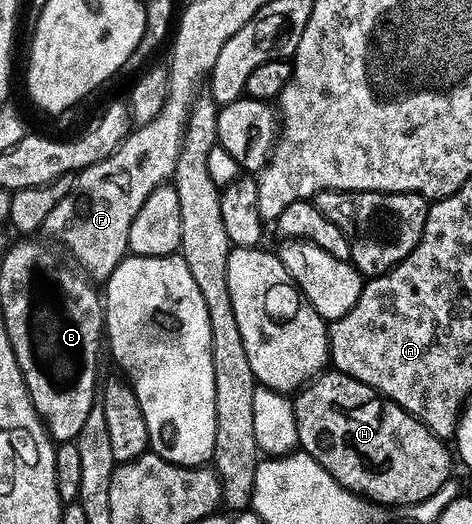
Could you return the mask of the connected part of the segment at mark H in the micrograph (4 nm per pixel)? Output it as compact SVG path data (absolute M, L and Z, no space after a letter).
M335 368L319 374L295 395L294 405L299 449L312 456L350 493L359 495L377 507L395 508L400 505L421 504L438 493L444 484L453 481L454 454L449 443L438 437L430 427L423 426L398 404L348 374L342 374Z

